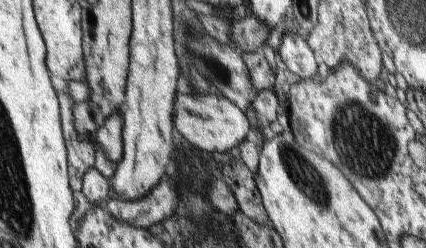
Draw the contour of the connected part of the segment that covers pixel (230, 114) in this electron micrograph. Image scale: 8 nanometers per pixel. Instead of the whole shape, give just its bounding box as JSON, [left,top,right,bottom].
[175,91,251,154]

